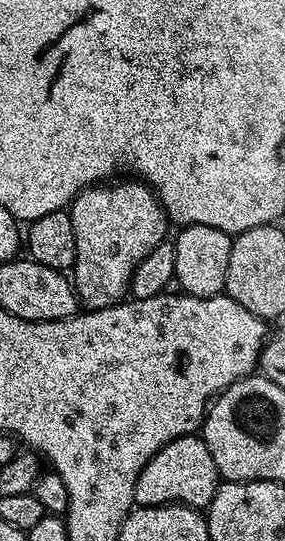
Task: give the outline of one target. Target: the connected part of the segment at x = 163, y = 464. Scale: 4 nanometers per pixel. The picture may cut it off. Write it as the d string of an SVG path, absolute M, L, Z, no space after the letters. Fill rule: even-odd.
M192 435L173 439L141 471L135 484L135 505L192 505L200 511L206 510L219 489L221 478L209 447L202 436Z

